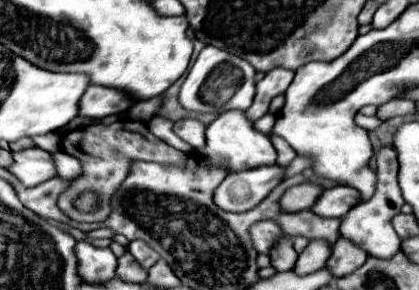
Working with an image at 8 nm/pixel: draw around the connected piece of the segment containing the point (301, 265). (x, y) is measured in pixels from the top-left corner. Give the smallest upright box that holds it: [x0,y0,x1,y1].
[293,240,331,274]

